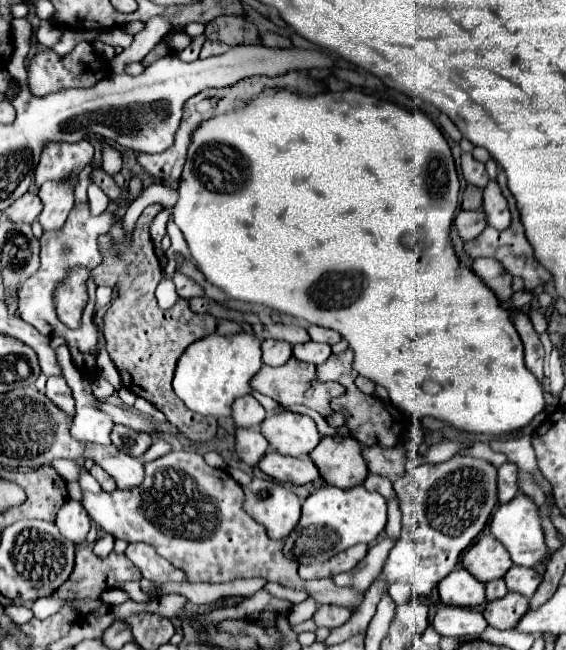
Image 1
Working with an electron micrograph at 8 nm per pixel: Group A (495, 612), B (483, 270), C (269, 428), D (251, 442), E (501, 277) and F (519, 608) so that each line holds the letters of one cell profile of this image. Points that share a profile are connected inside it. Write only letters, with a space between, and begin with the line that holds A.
A F
B E
C
D

